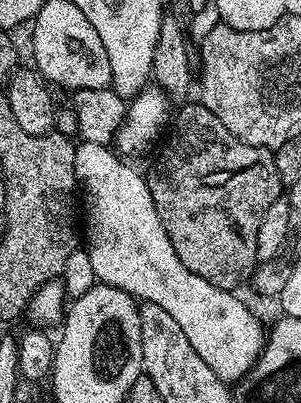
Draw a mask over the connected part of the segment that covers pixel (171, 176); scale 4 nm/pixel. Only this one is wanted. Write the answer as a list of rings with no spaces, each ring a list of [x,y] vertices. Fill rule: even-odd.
[[[194,100],[191,106],[175,113],[169,127],[170,139],[162,146],[158,159],[154,162],[154,171],[148,174],[150,191],[156,212],[164,224],[164,232],[168,232],[168,240],[172,240],[172,248],[176,248],[176,256],[180,256],[180,264],[188,268],[188,272],[196,272],[196,276],[204,276],[208,284],[216,284],[216,288],[237,291],[238,285],[251,277],[258,265],[256,252],[256,236],[260,232],[260,220],[264,212],[275,200],[283,197],[284,183],[276,168],[274,150],[264,146],[244,144],[201,101]]]

